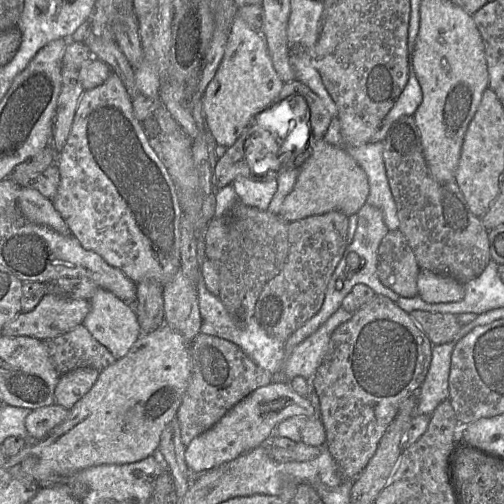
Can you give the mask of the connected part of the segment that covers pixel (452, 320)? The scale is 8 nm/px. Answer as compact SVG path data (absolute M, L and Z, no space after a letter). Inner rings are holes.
M412 311L409 313L416 324L425 332L433 345L452 342L462 325L454 314Z

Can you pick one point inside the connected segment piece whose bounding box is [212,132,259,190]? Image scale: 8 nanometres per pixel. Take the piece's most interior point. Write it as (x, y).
(233, 164)

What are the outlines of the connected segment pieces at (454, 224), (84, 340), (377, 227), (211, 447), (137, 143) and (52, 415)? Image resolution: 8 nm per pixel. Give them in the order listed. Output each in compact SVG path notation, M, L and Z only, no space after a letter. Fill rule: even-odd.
M413 116L395 120L383 141L383 160L397 206L399 230L407 239L420 269L466 284L479 277L490 256L488 232L476 217L455 180L440 182L430 172Z
M83 324L58 337L42 341L61 375L83 367L102 371L116 361L111 352Z
M365 203L358 212L358 225L352 242L344 251L339 263L347 261L350 253L366 259L373 266L378 264L378 249L382 239L390 231L384 223L382 211Z
M274 382L255 389L228 410L211 428L194 437L184 450L187 468L193 473L208 471L229 462L262 444L270 443L276 426L288 417L303 415L315 418L315 410L307 397L292 390L287 382Z
M112 71L102 85L84 91L56 164L60 171L60 184L52 202L83 248L101 256L135 284L153 280L164 285L180 271L180 221L183 213L177 191L154 142L145 134L142 122L134 117L132 98L115 72Z
M55 403L32 410L25 419L25 428L29 437L32 440L44 438L66 419L68 411Z

